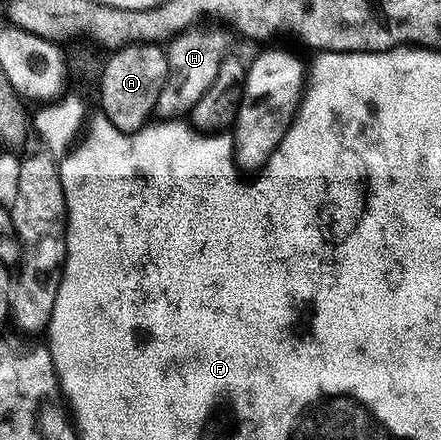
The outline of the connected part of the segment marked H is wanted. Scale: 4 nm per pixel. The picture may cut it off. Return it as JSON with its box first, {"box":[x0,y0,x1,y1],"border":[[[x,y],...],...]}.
{"box":[155,25,235,120],"border":[[[196,25],[178,32],[168,40],[165,56],[169,72],[167,81],[163,81],[163,89],[159,89],[155,112],[158,120],[175,119],[192,112],[199,97],[203,97],[203,93],[211,89],[211,81],[215,81],[215,73],[219,73],[219,65],[223,65],[223,61],[234,50],[233,37],[235,38],[234,32],[225,25]]]}

